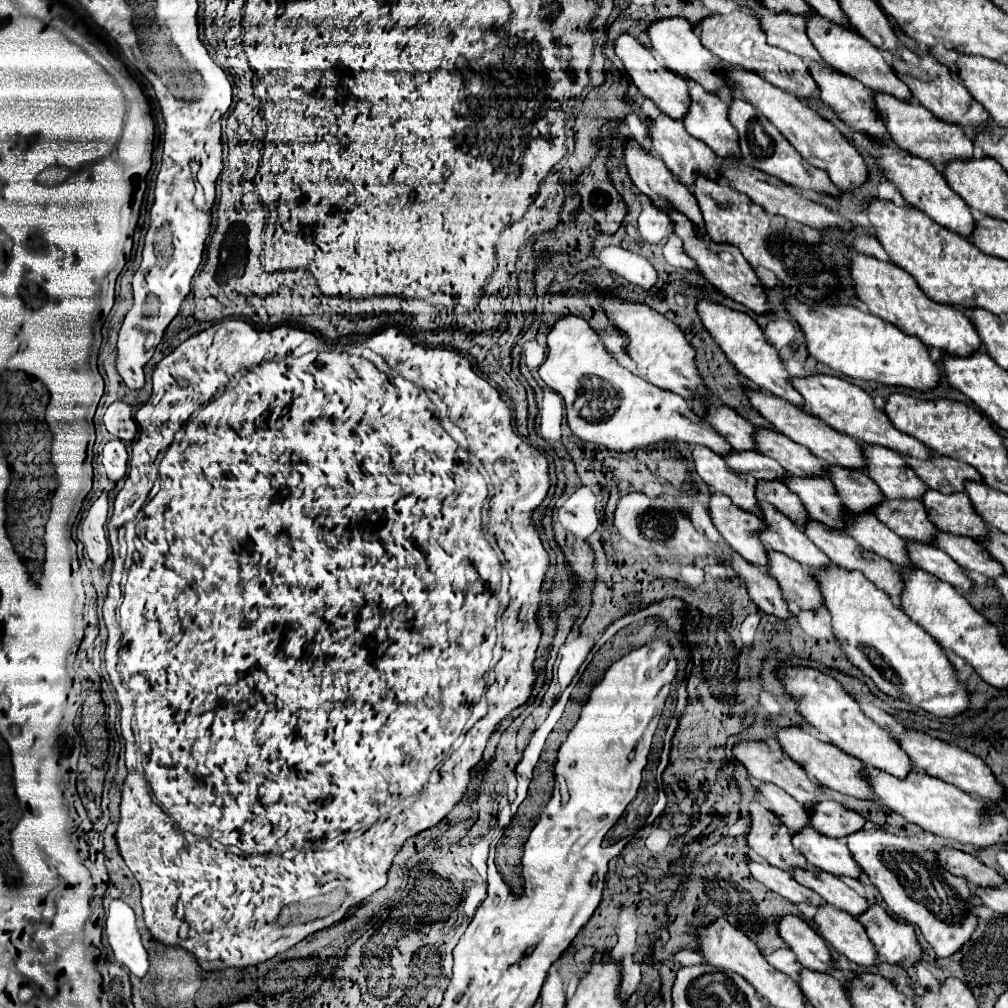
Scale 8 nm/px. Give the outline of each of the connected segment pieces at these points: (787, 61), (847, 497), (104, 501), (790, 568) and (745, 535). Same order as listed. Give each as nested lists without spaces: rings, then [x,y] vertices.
[[[734,9],[728,15],[716,13],[716,15],[704,17],[696,25],[696,31],[700,33],[702,45],[708,47],[712,55],[720,57],[728,65],[740,67],[744,71],[752,71],[752,73],[760,75],[762,79],[770,81],[772,85],[794,93],[796,97],[812,97],[812,91],[814,91],[816,83],[808,73],[808,63],[800,61],[800,57],[796,57],[794,53],[788,53],[784,49],[768,45],[766,37],[764,37],[764,31],[760,29],[758,19],[744,13],[742,9]]]
[[[828,467],[828,479],[832,481],[832,485],[836,485],[836,493],[840,493],[844,505],[854,513],[870,511],[884,499],[878,485],[862,471]]]
[[[108,493],[96,497],[82,519],[82,543],[88,557],[96,565],[104,565],[108,559],[108,539],[104,525],[108,521]]]
[[[768,549],[766,571],[770,577],[778,581],[782,597],[784,601],[788,601],[788,609],[792,613],[822,607],[822,595],[818,591],[818,585],[814,583],[810,571],[798,561],[792,561],[790,557],[784,557],[782,553]]]
[[[710,493],[708,513],[722,539],[736,553],[754,565],[766,565],[766,549],[758,539],[758,531],[764,527],[764,523],[754,513],[736,507],[730,497],[722,493]]]

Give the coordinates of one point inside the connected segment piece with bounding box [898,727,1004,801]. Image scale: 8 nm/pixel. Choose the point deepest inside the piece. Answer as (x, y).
(952, 764)

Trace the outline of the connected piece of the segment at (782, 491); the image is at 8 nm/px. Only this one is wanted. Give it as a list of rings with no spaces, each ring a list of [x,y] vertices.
[[[758,481],[756,499],[774,505],[778,511],[782,511],[786,517],[790,517],[796,525],[804,525],[804,521],[808,519],[808,513],[804,509],[802,501],[780,481]]]

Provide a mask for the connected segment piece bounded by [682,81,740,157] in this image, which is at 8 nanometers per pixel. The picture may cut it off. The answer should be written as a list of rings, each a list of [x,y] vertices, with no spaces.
[[[688,81],[690,87],[690,107],[682,117],[686,131],[704,141],[718,157],[740,155],[738,133],[728,121],[728,105],[714,93],[708,93]]]

